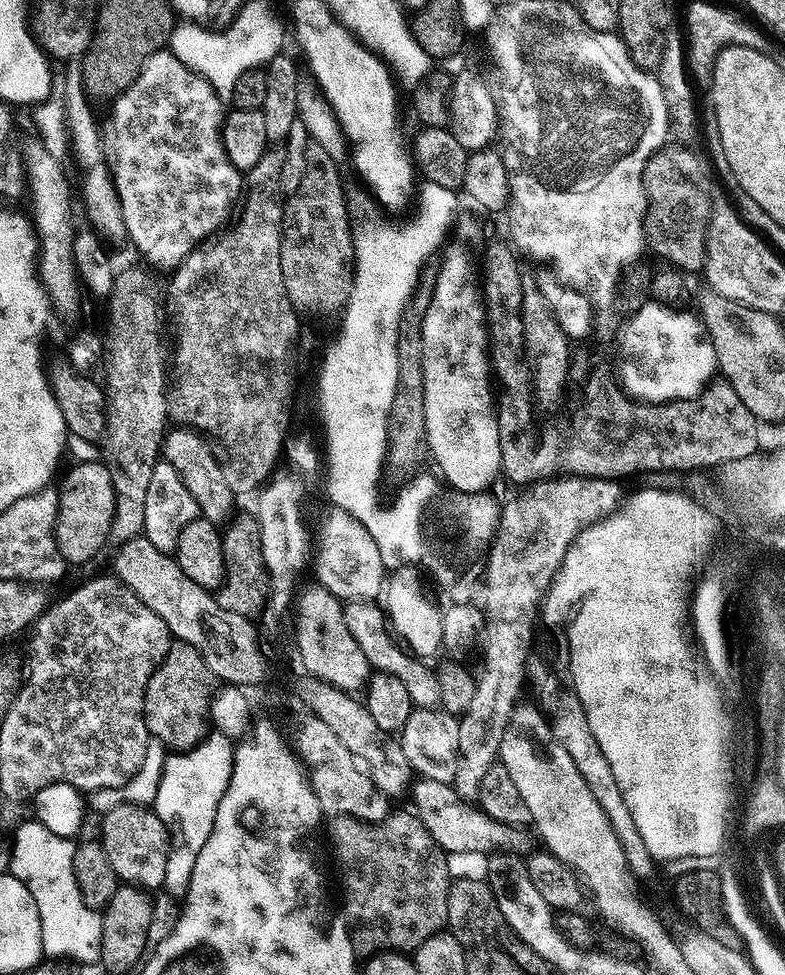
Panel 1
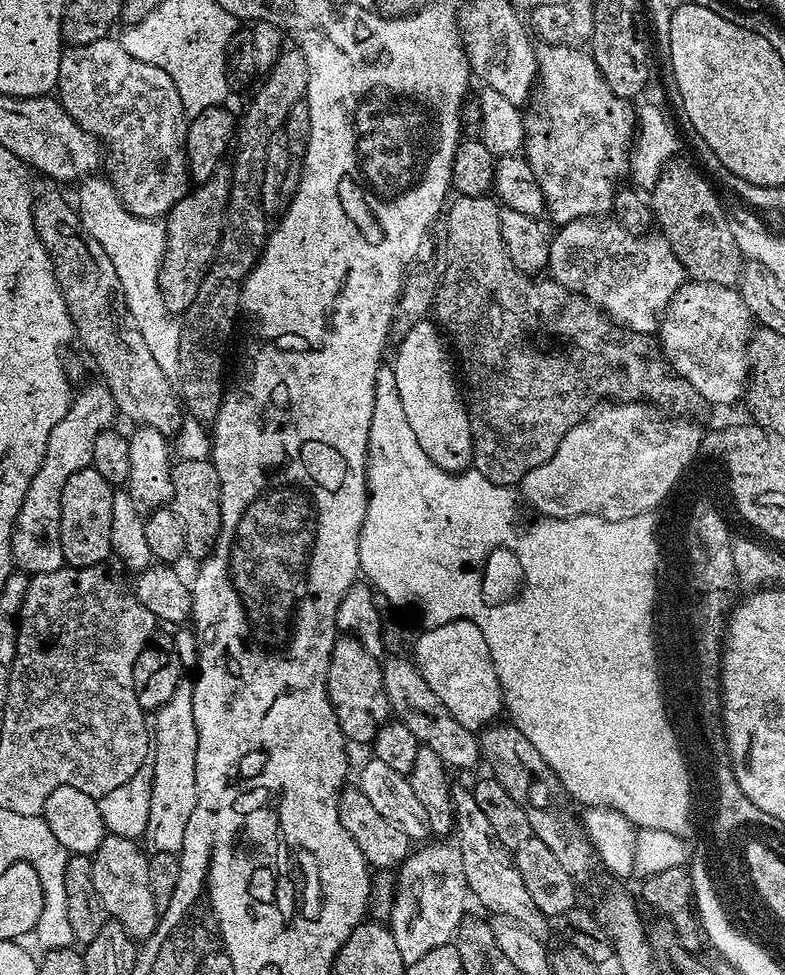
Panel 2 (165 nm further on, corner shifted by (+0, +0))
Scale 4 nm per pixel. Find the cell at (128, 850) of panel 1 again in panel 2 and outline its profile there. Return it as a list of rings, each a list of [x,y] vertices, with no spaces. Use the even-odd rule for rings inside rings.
[[[108,834],[92,856],[94,888],[104,903],[105,913],[115,923],[121,924],[137,942],[143,942],[154,934],[162,915],[154,906],[154,890],[150,890],[149,853],[143,852],[140,846],[130,838]]]

